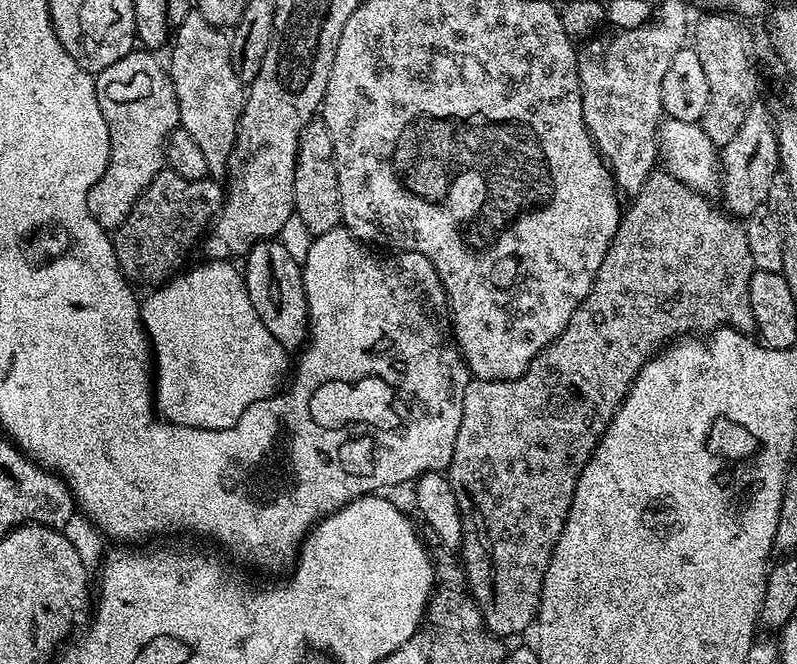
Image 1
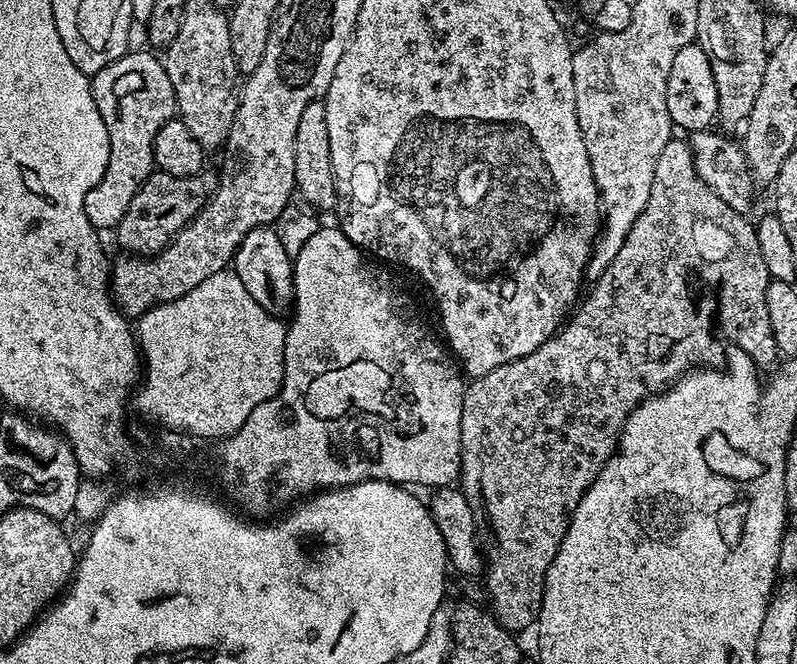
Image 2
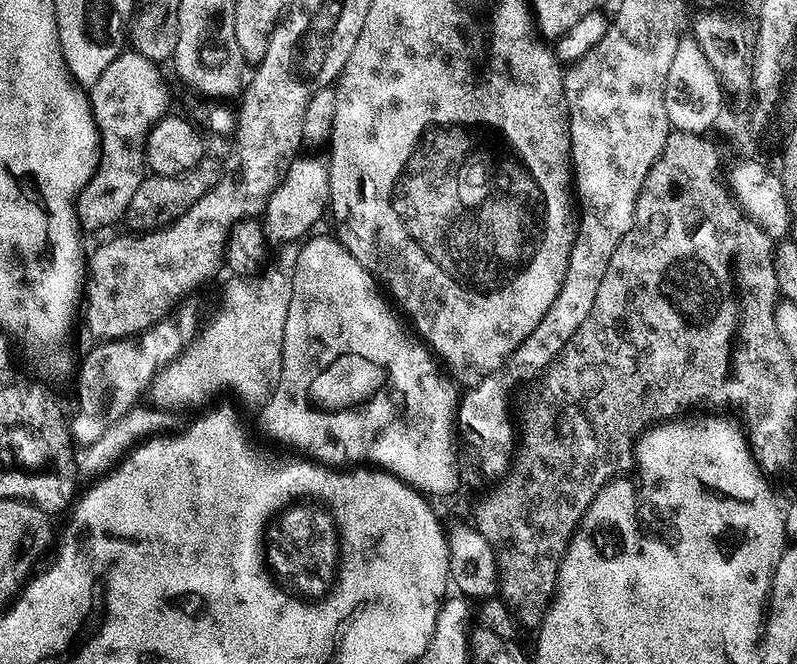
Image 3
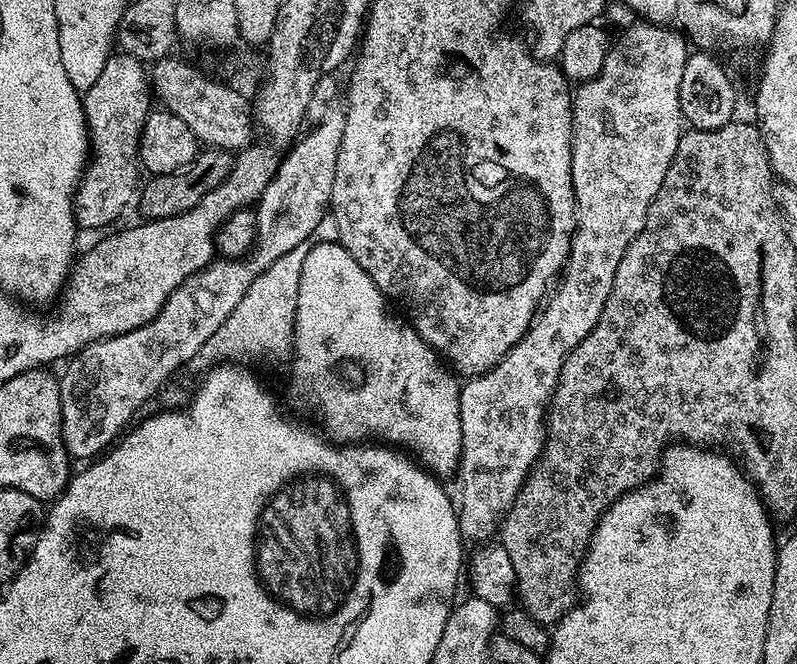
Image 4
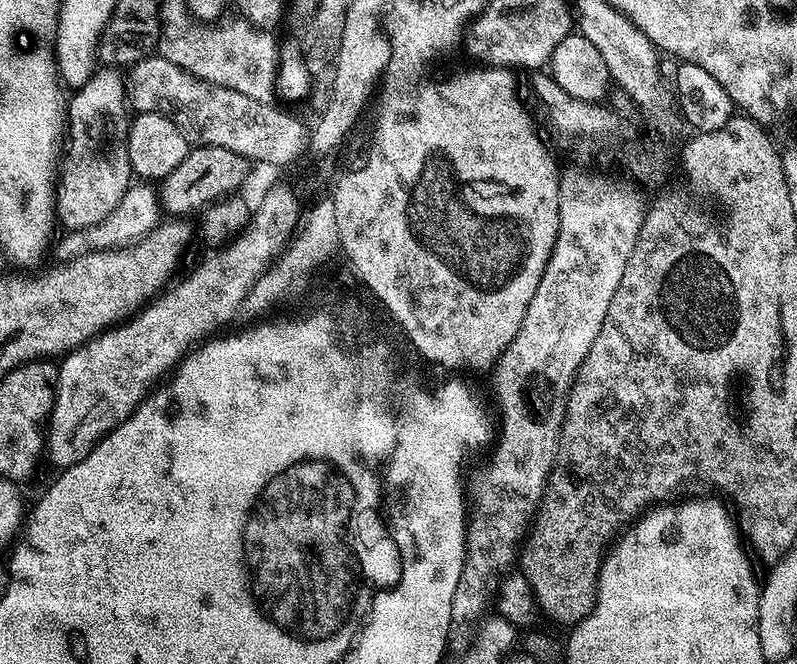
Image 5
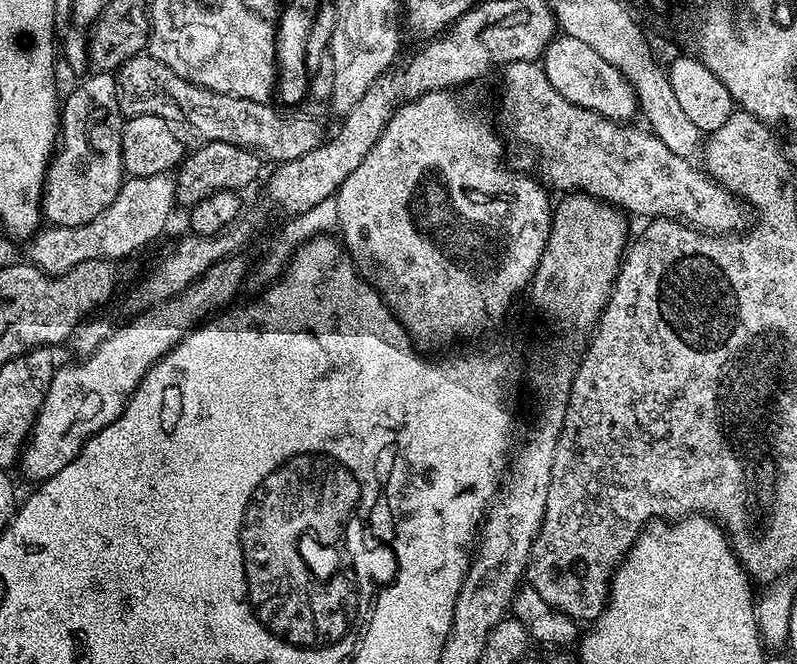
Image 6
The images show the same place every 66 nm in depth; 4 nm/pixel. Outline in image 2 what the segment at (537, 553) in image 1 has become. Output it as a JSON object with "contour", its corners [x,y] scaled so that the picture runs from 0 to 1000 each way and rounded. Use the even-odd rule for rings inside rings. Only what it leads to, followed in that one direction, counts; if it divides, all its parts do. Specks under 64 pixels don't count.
{"contour":[[[862,209],[838,211],[831,232],[826,232],[826,250],[821,250],[821,274],[816,280],[816,298],[806,322],[801,322],[795,340],[790,340],[790,352],[785,352],[780,377],[770,383],[770,395],[765,395],[765,401],[760,401],[757,413],[742,429],[743,441],[738,447],[737,444],[731,447],[733,459],[730,452],[703,498],[691,506],[684,518],[675,521],[675,527],[670,527],[664,536],[640,545],[635,551],[625,551],[625,557],[615,557],[615,563],[586,574],[580,599],[575,735],[581,741],[593,771],[601,824],[605,827],[606,848],[610,851],[605,861],[605,880],[615,910],[617,904],[616,926],[622,929],[624,940],[629,940],[639,952],[654,955],[652,952],[660,950],[666,940],[669,944],[676,935],[685,858],[690,858],[690,846],[695,846],[695,834],[700,834],[705,822],[705,810],[713,797],[713,779],[720,774],[730,744],[745,726],[758,697],[773,682],[783,639],[795,616],[812,602],[816,593],[832,590],[842,578],[848,577],[861,560],[877,557],[885,551],[907,550],[911,542],[911,518],[903,514],[903,506],[920,506],[923,511],[920,514],[928,515],[932,506],[939,506],[942,500],[950,500],[959,508],[965,505],[966,479],[962,473],[955,474],[955,470],[966,417],[952,375],[945,333],[939,333],[936,327],[934,319],[923,319],[910,307],[876,265],[868,221]]]}

